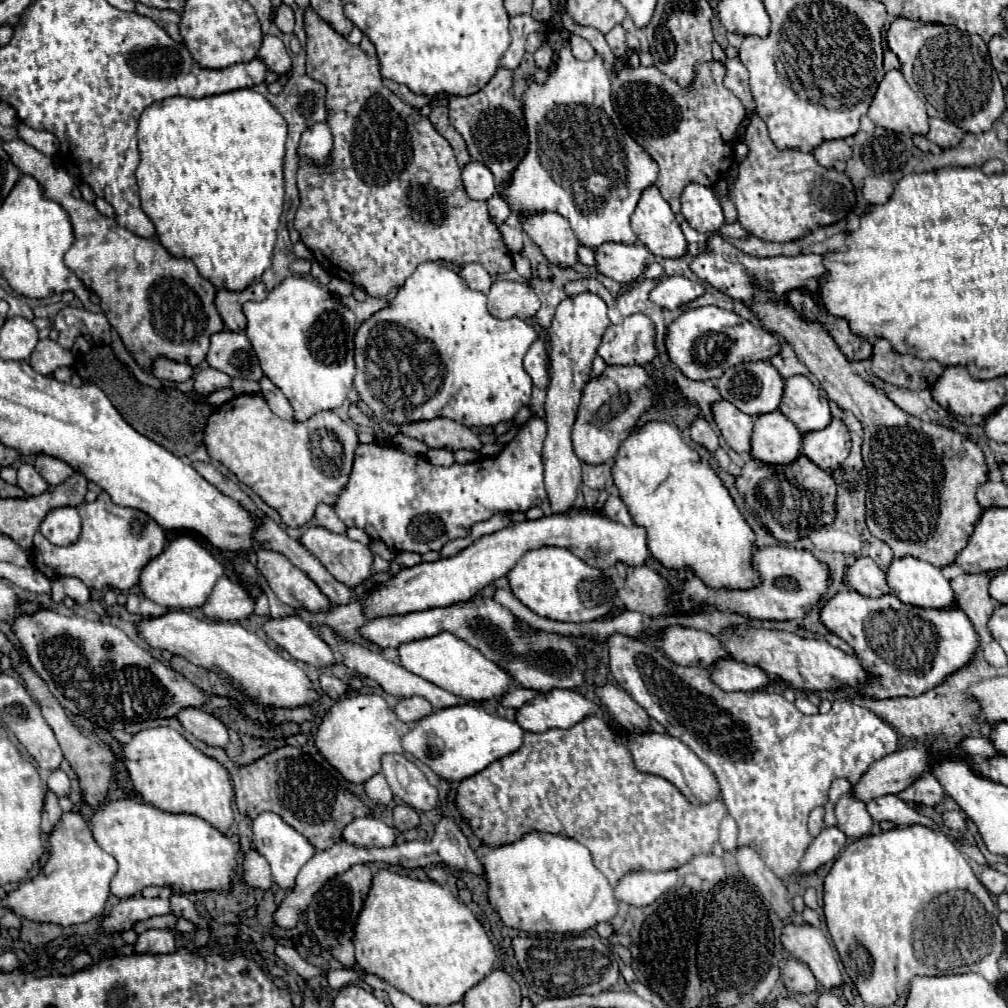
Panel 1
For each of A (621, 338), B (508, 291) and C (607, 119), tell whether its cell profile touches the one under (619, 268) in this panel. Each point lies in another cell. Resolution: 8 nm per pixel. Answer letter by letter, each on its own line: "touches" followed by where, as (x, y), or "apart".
A: apart
B: apart
C: touches (615, 241)

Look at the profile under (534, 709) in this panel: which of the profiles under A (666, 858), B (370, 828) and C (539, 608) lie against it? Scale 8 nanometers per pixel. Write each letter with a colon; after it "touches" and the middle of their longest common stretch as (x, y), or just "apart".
A: touches (560, 728)
B: apart
C: apart

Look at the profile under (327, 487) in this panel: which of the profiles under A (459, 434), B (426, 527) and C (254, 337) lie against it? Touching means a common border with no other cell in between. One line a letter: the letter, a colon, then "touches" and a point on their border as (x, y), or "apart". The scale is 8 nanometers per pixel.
A: apart
B: touches (349, 475)
C: touches (314, 414)

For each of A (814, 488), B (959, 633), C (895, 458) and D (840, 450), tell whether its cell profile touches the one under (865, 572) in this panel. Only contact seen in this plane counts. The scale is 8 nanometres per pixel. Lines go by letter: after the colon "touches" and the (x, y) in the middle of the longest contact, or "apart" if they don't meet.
A: apart
B: touches (866, 595)
C: apart
D: apart

